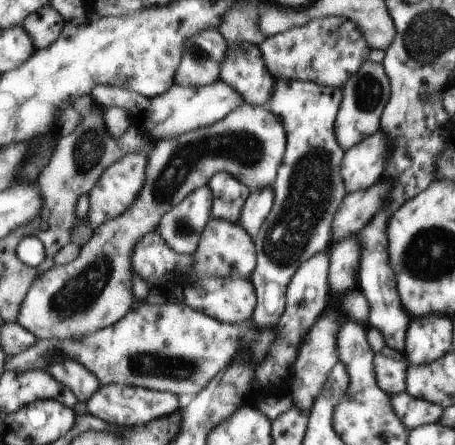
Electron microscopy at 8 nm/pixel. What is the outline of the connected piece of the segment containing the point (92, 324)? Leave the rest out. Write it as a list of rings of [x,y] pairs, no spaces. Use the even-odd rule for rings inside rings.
[[[247,102],[215,124],[189,131],[177,138],[159,140],[154,150],[148,154],[148,182],[136,204],[119,218],[107,221],[96,228],[93,238],[82,248],[77,260],[66,265],[56,264],[51,270],[44,272],[33,283],[32,289],[25,297],[17,322],[39,339],[83,338],[116,325],[122,318],[128,316],[137,302],[132,287],[132,280],[135,278],[132,256],[137,244],[149,233],[159,230],[164,216],[180,205],[192,192],[207,187],[215,173],[227,170],[252,191],[271,187],[279,166],[283,163],[285,144],[287,134],[276,115],[266,106],[253,106]]]

